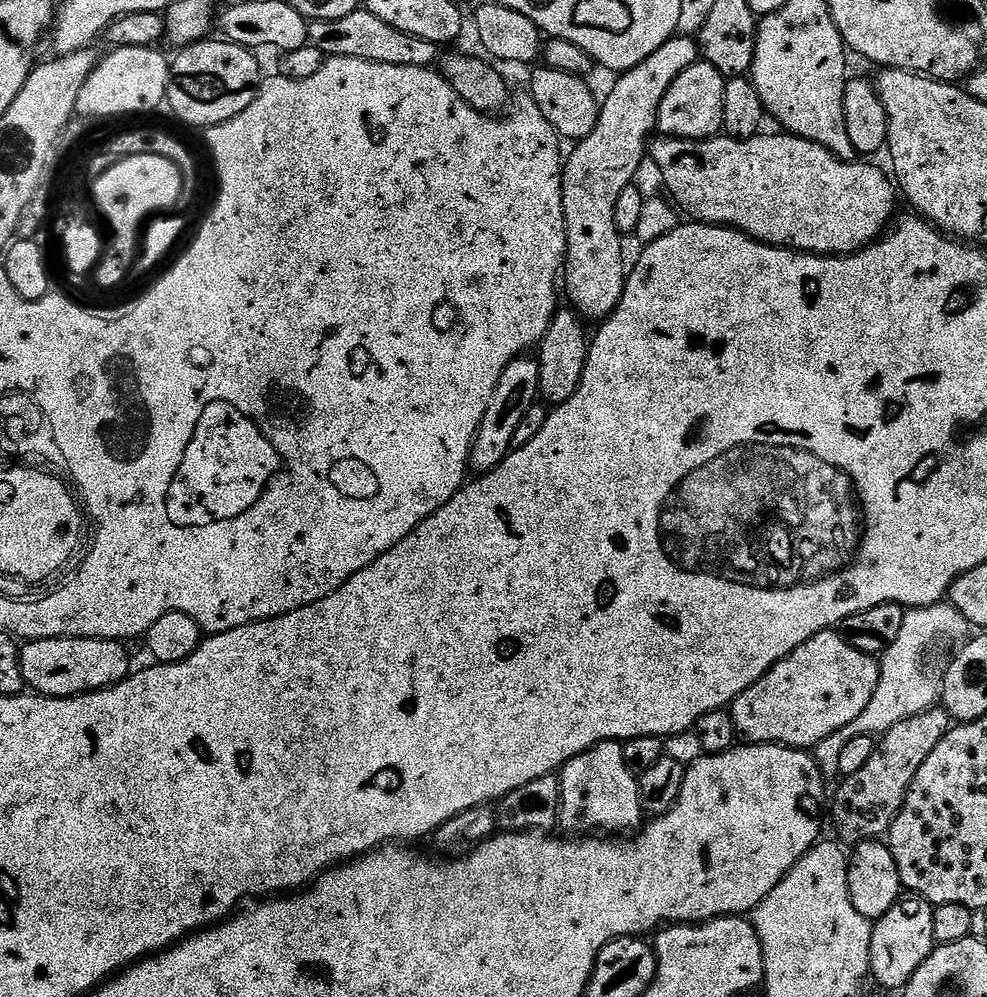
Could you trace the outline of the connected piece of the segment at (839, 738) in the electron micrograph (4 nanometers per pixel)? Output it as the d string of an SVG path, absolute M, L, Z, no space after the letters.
M950 602L907 609L898 638L895 638L893 644L879 657L878 686L874 689L874 698L870 698L866 710L862 710L862 714L858 714L858 718L854 718L850 726L830 734L830 738L822 738L822 742L816 744L814 755L820 773L826 778L840 776L838 758L842 749L850 743L850 738L875 737L877 734L889 732L894 726L898 726L898 722L914 718L914 714L922 714L933 707L938 700L938 684L937 681L936 684L932 681L932 676L928 673L928 651L939 640L963 641L969 635L967 632L970 632L970 626L966 618L962 618L962 614L958 614L958 610Z

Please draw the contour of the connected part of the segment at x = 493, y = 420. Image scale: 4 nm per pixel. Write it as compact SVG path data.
M517 358L510 362L510 366L506 366L506 370L502 370L498 390L494 390L494 398L490 398L490 406L486 406L486 414L472 442L470 468L473 473L492 472L508 457L508 453L513 451L512 439L514 430L518 430L518 422L522 422L526 410L537 403L540 396L540 361L536 358L528 359Z

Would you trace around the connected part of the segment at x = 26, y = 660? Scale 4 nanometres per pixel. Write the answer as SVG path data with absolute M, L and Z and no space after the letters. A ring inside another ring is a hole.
M73 636L29 640L20 648L20 669L24 675L25 685L33 693L41 696L81 696L84 692L97 692L114 686L129 676L128 652L124 648L127 647L119 640L95 640Z

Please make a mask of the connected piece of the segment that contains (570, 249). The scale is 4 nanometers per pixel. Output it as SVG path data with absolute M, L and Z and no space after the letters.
M675 35L672 39L667 40L662 46L658 46L658 50L654 50L654 54L650 54L650 58L646 58L638 66L634 66L626 73L615 77L616 85L608 92L608 97L603 97L600 104L600 117L594 126L594 130L584 140L579 141L575 145L576 148L572 153L567 153L566 159L562 164L562 175L560 177L560 185L562 186L562 206L564 207L564 233L568 236L568 247L566 249L566 259L562 265L562 288L568 291L567 303L585 321L596 320L595 322L603 322L608 319L608 315L618 306L618 302L624 293L624 281L626 279L626 264L624 268L624 244L622 241L622 233L617 230L614 222L614 206L618 206L618 194L622 194L622 190L626 190L633 183L632 180L636 176L636 171L640 168L640 163L646 160L646 153L650 148L650 135L648 131L656 128L656 115L662 106L662 98L666 98L666 90L670 90L670 86L674 82L674 78L678 78L678 74L682 74L682 70L686 70L690 65L697 63L701 59L700 49L697 41L691 36Z

